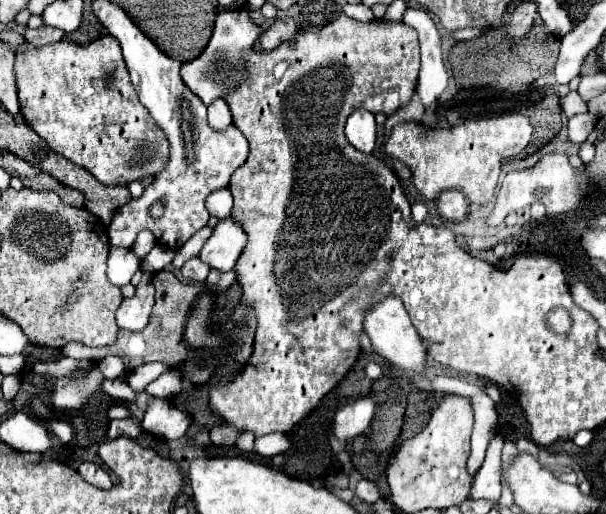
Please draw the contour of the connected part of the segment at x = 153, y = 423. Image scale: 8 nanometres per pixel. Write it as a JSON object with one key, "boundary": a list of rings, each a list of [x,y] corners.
{"boundary":[[[154,398],[144,414],[142,430],[156,434],[164,440],[180,440],[190,424],[190,418],[172,406],[168,400]]]}

